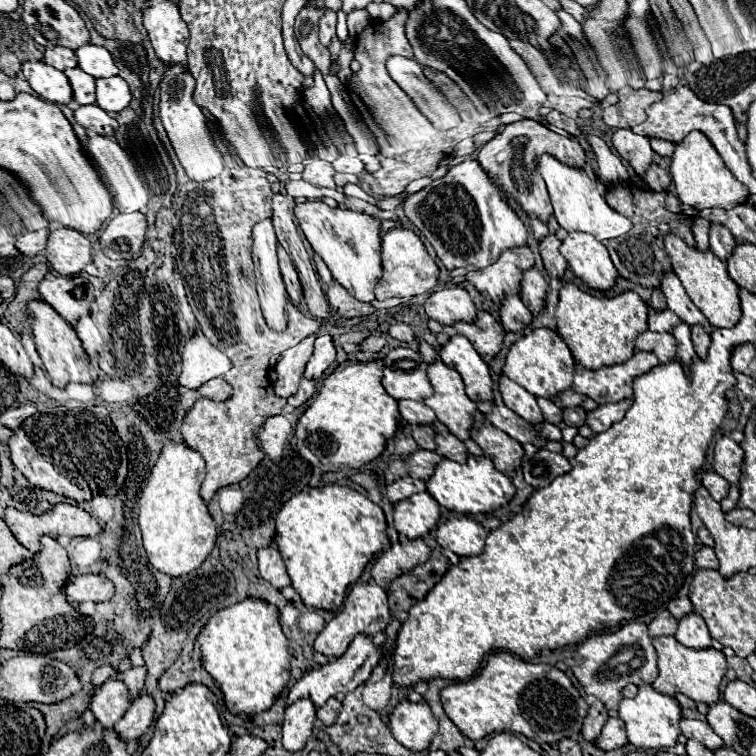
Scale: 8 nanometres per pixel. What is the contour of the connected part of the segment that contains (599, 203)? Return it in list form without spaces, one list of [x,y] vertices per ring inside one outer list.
[[[543,154],[539,158],[539,172],[541,172],[541,176],[547,184],[551,204],[553,204],[553,210],[555,210],[555,218],[557,218],[559,226],[565,228],[567,232],[581,230],[581,232],[593,234],[597,240],[607,240],[607,238],[619,238],[633,228],[629,218],[621,216],[619,212],[615,212],[613,208],[607,206],[603,196],[597,192],[595,182],[583,170],[565,166],[557,158],[553,158],[549,154]]]

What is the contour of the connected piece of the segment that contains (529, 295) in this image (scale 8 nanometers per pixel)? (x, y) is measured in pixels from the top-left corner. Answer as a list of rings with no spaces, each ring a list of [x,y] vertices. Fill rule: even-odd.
[[[529,268],[523,274],[523,282],[521,282],[521,300],[527,304],[527,308],[537,316],[541,314],[543,306],[545,306],[545,296],[547,296],[549,284],[547,280],[541,276],[541,272],[537,268]]]

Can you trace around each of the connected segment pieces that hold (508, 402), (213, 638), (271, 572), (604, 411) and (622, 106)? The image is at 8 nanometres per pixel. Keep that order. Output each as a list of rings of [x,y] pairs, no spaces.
[[[505,374],[501,376],[499,390],[501,390],[505,406],[511,408],[513,412],[517,412],[521,418],[525,418],[531,424],[543,424],[545,422],[545,418],[537,406],[537,398],[533,394],[529,394],[525,388],[521,388],[517,382],[509,380]]]
[[[245,598],[229,608],[219,610],[199,632],[203,668],[213,676],[223,692],[225,706],[231,714],[253,716],[269,710],[289,680],[289,648],[279,624],[279,612],[273,604],[257,598]]]
[[[275,542],[269,544],[269,548],[257,550],[257,558],[259,558],[259,572],[271,586],[283,588],[283,586],[291,584],[291,578],[285,570],[285,564],[281,560],[281,554],[279,554]]]
[[[631,398],[621,400],[621,402],[617,402],[617,404],[603,404],[603,406],[599,406],[599,408],[595,408],[593,412],[587,414],[585,424],[587,424],[593,432],[603,432],[603,430],[607,430],[611,424],[619,422],[619,420],[625,416],[625,412],[629,410],[631,404],[633,404]]]
[[[625,86],[619,90],[619,102],[603,110],[603,122],[609,128],[633,128],[647,118],[647,106],[659,102],[661,98],[661,92],[651,92],[647,88],[633,90]]]

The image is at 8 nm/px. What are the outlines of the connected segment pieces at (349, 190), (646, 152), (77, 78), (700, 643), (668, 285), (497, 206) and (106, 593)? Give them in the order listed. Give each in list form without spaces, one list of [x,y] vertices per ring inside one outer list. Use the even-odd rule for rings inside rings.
[[[345,184],[345,188],[343,188],[343,192],[347,194],[347,196],[353,196],[353,198],[361,198],[361,200],[367,200],[369,204],[377,204],[377,198],[375,196],[371,196],[371,194],[365,194],[357,184]]]
[[[617,130],[613,134],[613,146],[617,150],[617,154],[627,160],[631,164],[631,168],[643,178],[643,174],[647,172],[647,168],[653,162],[653,150],[649,146],[649,138],[647,136],[639,136],[631,130]]]
[[[81,68],[65,70],[65,76],[71,82],[75,102],[79,104],[95,104],[95,78],[83,72]]]
[[[691,612],[691,614],[687,614],[685,618],[679,620],[679,628],[675,632],[675,638],[683,646],[695,648],[695,650],[703,650],[703,648],[711,646],[711,634],[707,630],[707,624],[695,612]]]
[[[667,272],[661,280],[661,292],[667,298],[667,308],[671,312],[675,312],[685,324],[693,326],[699,324],[703,328],[707,328],[707,334],[713,332],[713,326],[709,324],[709,320],[705,318],[705,314],[691,302],[691,298],[687,296],[683,284],[679,282],[679,278],[673,272]]]
[[[477,160],[453,166],[443,178],[405,200],[407,218],[431,242],[447,270],[481,270],[491,266],[505,250],[527,244],[527,228],[503,202],[497,186],[487,178]]]
[[[101,574],[71,576],[67,580],[67,596],[75,604],[85,602],[85,600],[105,602],[105,600],[113,598],[113,592],[115,592],[113,582]]]

